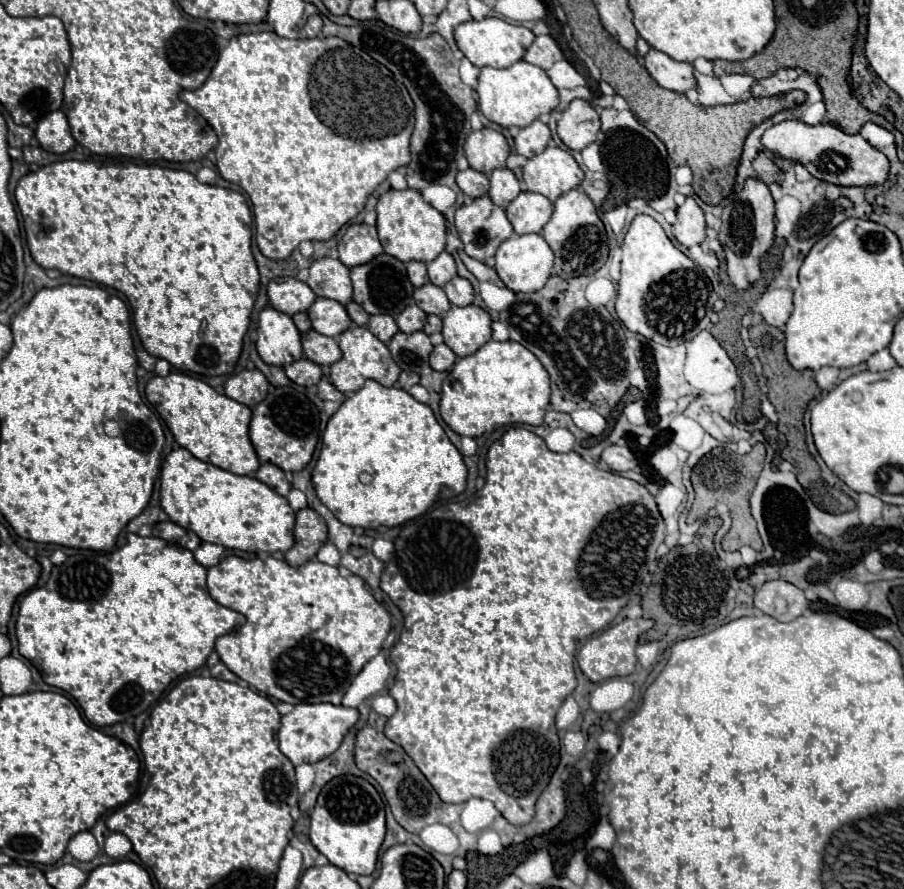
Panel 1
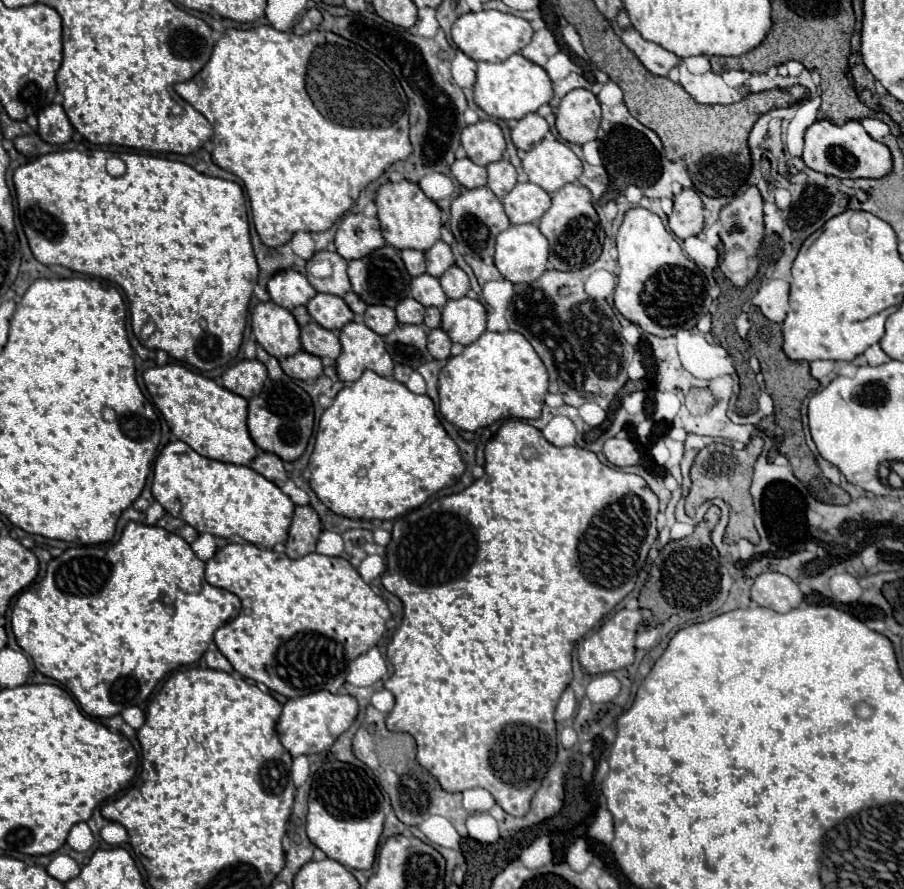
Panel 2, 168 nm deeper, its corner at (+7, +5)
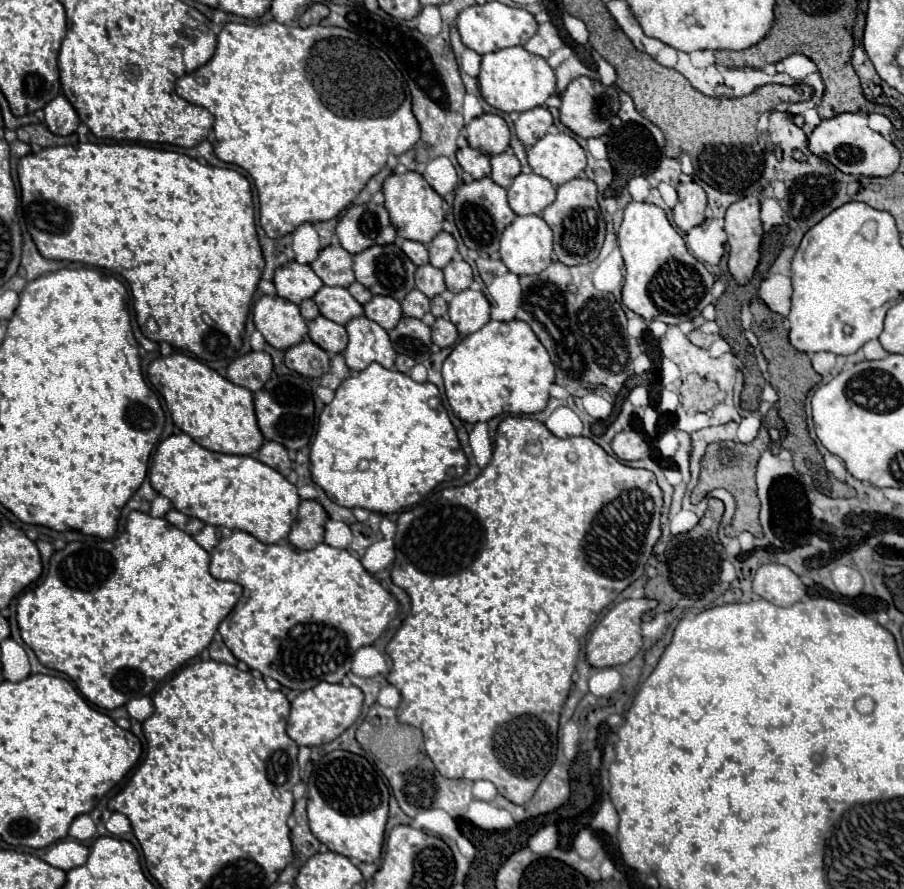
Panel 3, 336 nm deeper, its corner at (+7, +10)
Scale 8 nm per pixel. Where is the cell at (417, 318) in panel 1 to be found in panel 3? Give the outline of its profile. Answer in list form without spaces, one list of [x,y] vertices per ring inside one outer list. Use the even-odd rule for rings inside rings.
[[[416,288],[412,292],[408,292],[406,298],[400,304],[402,304],[404,316],[422,318],[426,312],[430,312],[430,300],[420,290],[416,290]]]

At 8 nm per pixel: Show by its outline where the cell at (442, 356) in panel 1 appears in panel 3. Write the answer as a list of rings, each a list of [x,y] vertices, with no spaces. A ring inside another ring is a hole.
[[[436,318],[432,326],[432,342],[440,348],[448,348],[458,340],[458,330],[448,318]]]

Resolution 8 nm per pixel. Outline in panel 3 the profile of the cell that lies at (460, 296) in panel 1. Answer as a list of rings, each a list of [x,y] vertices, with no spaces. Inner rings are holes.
[[[452,260],[444,268],[444,278],[446,278],[446,288],[450,292],[462,292],[462,290],[470,288],[470,284],[474,280],[470,264],[464,260]]]

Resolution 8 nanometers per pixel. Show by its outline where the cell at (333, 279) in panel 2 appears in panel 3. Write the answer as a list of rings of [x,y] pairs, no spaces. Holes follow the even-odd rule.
[[[332,244],[332,246],[324,248],[320,252],[320,256],[310,266],[326,286],[348,288],[354,282],[352,254],[348,254],[338,244]]]

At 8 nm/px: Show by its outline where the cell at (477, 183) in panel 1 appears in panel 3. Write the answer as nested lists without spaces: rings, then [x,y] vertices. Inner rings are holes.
[[[460,148],[458,154],[458,164],[462,166],[464,172],[468,172],[472,178],[484,178],[484,176],[490,176],[490,158],[486,154],[482,154],[480,150],[476,148]]]

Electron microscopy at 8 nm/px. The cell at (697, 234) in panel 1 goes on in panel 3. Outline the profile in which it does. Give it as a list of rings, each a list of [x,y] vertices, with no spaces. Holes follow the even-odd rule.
[[[688,182],[678,184],[678,204],[674,206],[674,222],[680,230],[688,232],[690,228],[704,222],[704,210],[706,210],[706,192],[700,184]]]

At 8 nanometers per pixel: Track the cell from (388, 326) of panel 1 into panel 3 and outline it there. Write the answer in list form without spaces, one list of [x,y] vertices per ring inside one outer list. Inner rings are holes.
[[[374,296],[368,304],[364,304],[364,312],[370,320],[378,322],[384,330],[390,330],[402,318],[402,306],[392,296]]]

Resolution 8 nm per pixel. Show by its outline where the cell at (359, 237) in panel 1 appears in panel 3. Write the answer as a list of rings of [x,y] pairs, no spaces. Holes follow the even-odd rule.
[[[354,204],[338,220],[336,236],[344,250],[358,254],[374,244],[392,244],[396,240],[396,228],[392,226],[388,212],[382,204]]]

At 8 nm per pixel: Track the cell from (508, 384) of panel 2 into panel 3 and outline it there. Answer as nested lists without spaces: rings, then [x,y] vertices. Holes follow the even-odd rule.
[[[490,320],[478,332],[464,336],[448,354],[442,368],[446,398],[462,422],[488,422],[500,414],[536,414],[542,412],[554,384],[554,364],[522,320]]]

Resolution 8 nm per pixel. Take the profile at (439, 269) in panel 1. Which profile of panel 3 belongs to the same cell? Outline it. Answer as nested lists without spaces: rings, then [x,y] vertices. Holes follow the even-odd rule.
[[[440,232],[430,244],[428,244],[428,252],[430,252],[430,264],[436,268],[444,268],[454,256],[456,256],[456,240],[448,234],[448,232]]]

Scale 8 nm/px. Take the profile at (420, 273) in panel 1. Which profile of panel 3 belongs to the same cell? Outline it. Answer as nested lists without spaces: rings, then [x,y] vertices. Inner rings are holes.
[[[402,240],[402,250],[406,252],[406,256],[416,264],[416,266],[422,266],[422,264],[428,264],[428,250],[424,244],[420,242],[414,242],[414,240]]]

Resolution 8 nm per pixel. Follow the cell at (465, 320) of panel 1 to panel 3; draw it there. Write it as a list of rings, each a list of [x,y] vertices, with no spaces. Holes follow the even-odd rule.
[[[468,288],[464,292],[454,294],[448,316],[452,324],[458,328],[458,332],[466,336],[490,322],[490,302],[482,292]]]

